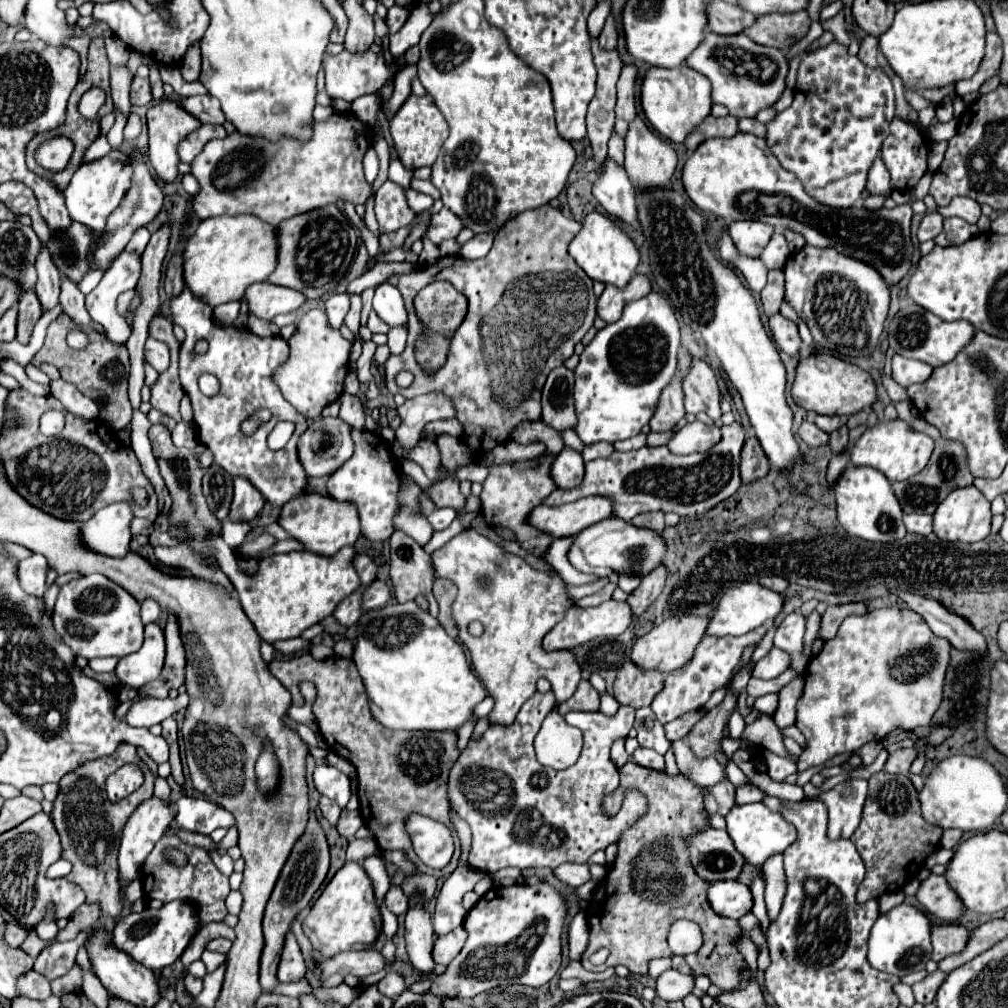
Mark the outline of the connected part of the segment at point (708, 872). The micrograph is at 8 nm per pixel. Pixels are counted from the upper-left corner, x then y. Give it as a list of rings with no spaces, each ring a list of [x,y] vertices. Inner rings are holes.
[[[707,829],[691,841],[691,863],[707,881],[737,879],[747,859],[739,855],[727,831]]]

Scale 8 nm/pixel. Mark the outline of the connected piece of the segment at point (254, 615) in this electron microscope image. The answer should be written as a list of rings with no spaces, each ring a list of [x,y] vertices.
[[[221,539],[213,541],[213,549],[221,563],[221,571],[229,577],[239,595],[245,615],[257,629],[259,637],[269,645],[299,637],[305,629],[329,617],[335,611],[337,603],[361,585],[359,575],[351,565],[355,557],[353,547],[345,547],[331,557],[311,551],[271,555],[267,559],[259,559],[255,573],[243,573],[239,561],[235,559],[235,553]]]

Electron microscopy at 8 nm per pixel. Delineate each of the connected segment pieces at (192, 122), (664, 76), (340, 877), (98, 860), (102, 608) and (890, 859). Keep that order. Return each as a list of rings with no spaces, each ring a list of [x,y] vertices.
[[[177,103],[153,105],[147,111],[149,161],[163,183],[173,183],[179,175],[179,143],[201,123],[187,115]]]
[[[649,67],[641,81],[641,107],[651,127],[673,143],[683,143],[691,127],[697,127],[711,111],[711,83],[689,67]]]
[[[345,863],[329,881],[321,897],[311,905],[311,913],[303,921],[303,931],[309,937],[313,949],[323,957],[335,957],[349,949],[367,949],[381,933],[383,921],[375,901],[373,881],[359,863]]]
[[[121,743],[111,757],[99,757],[93,761],[85,761],[75,771],[63,775],[59,781],[59,793],[53,803],[53,823],[61,837],[63,847],[63,859],[73,863],[73,871],[67,875],[69,881],[77,883],[85,895],[87,901],[97,901],[103,909],[103,915],[115,917],[119,915],[119,881],[117,881],[117,849],[119,849],[119,835],[123,833],[123,827],[129,819],[129,815],[135,811],[139,803],[153,797],[153,775],[147,767],[143,767],[145,781],[143,785],[133,791],[129,797],[111,803],[105,793],[105,779],[111,775],[111,771],[117,771],[125,763],[137,763],[137,751],[129,743]]]
[[[99,573],[85,575],[61,585],[51,619],[63,643],[67,643],[75,655],[81,655],[85,659],[123,659],[139,651],[139,647],[143,645],[143,623],[139,603],[123,587]]]
[[[885,771],[871,775],[861,823],[851,837],[867,867],[867,875],[857,891],[857,903],[863,905],[883,893],[903,889],[907,879],[913,879],[919,873],[925,857],[939,847],[939,837],[941,829],[927,823],[921,815],[917,789],[909,775],[891,775]]]

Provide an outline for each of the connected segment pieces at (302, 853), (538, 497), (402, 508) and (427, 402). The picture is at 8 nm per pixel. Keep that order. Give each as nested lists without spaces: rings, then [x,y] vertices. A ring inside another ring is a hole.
[[[309,811],[307,829],[305,829],[303,837],[299,839],[299,843],[295,843],[279,879],[277,879],[277,885],[271,893],[271,899],[265,907],[265,917],[263,917],[265,947],[263,947],[261,963],[259,963],[261,965],[259,981],[261,981],[263,989],[273,989],[277,985],[275,973],[277,973],[277,965],[281,959],[281,949],[285,945],[285,935],[291,931],[291,925],[297,919],[297,915],[301,913],[301,909],[309,905],[315,891],[321,887],[327,871],[329,871],[329,845],[327,845],[327,839],[325,839],[325,833],[323,833],[319,821],[315,819],[315,813]]]
[[[543,453],[539,455],[535,461],[539,463],[539,467],[535,469],[517,469],[515,461],[503,461],[497,465],[489,465],[489,475],[483,481],[483,491],[479,495],[481,499],[481,513],[483,519],[487,523],[487,527],[491,529],[509,529],[515,533],[515,541],[527,549],[529,553],[533,553],[537,559],[543,561],[543,553],[549,549],[549,545],[553,543],[553,537],[545,531],[539,531],[537,527],[533,527],[529,523],[529,515],[535,507],[539,507],[543,503],[545,497],[551,495],[551,491],[557,489],[555,481],[551,479],[551,463],[553,463],[553,455]]]
[[[399,473],[399,493],[397,511],[393,515],[393,527],[411,535],[421,547],[425,547],[433,535],[433,527],[421,513],[421,493],[423,489],[413,481],[411,475]]]
[[[429,393],[405,401],[405,405],[397,407],[397,411],[401,417],[401,425],[395,431],[395,435],[403,451],[411,451],[419,443],[425,423],[455,417],[451,399],[441,393]]]

